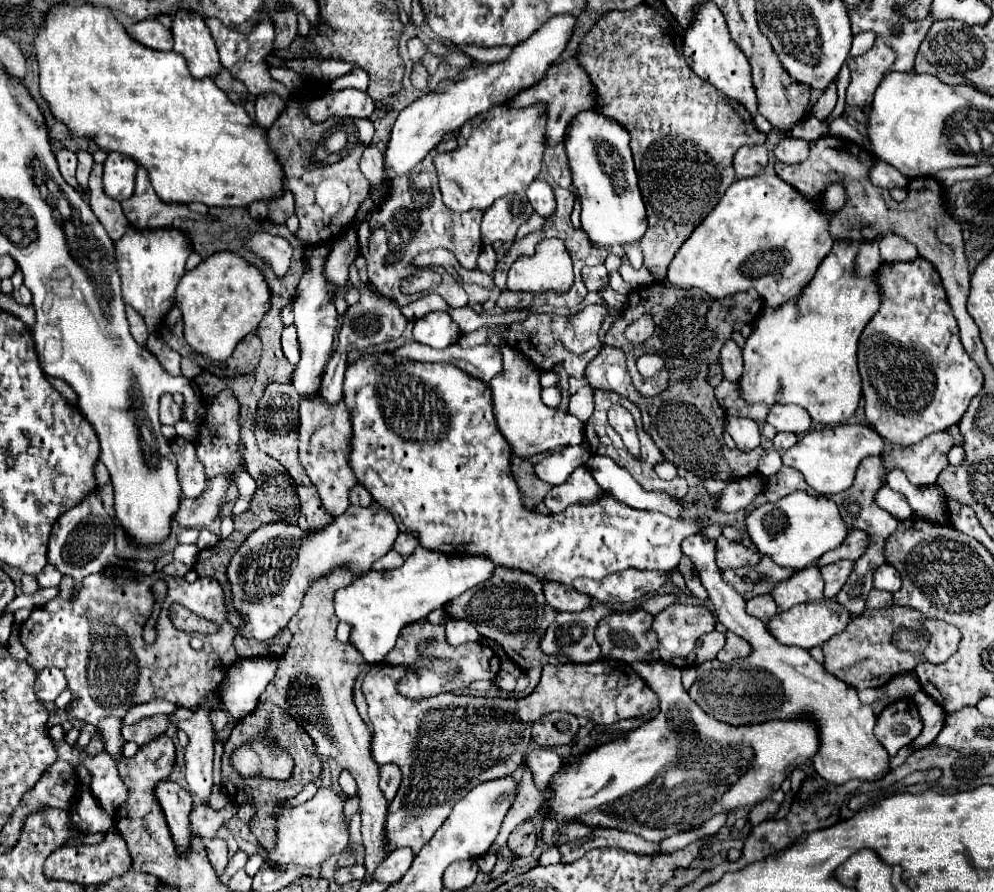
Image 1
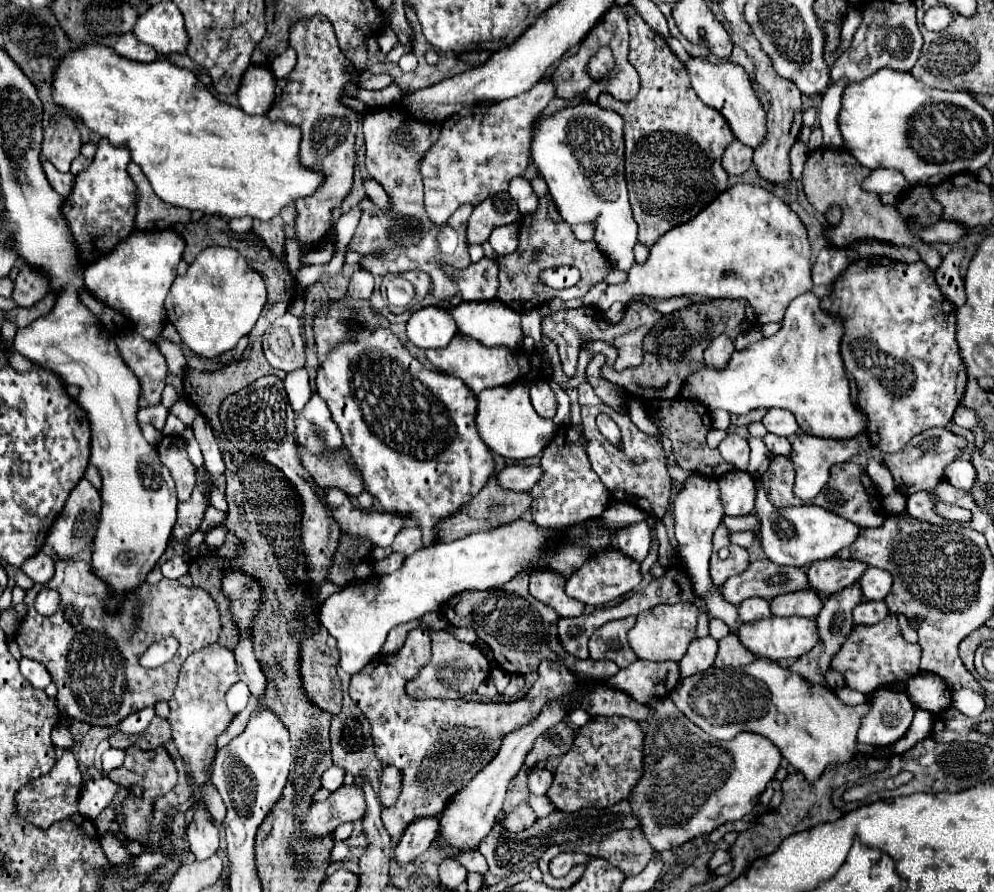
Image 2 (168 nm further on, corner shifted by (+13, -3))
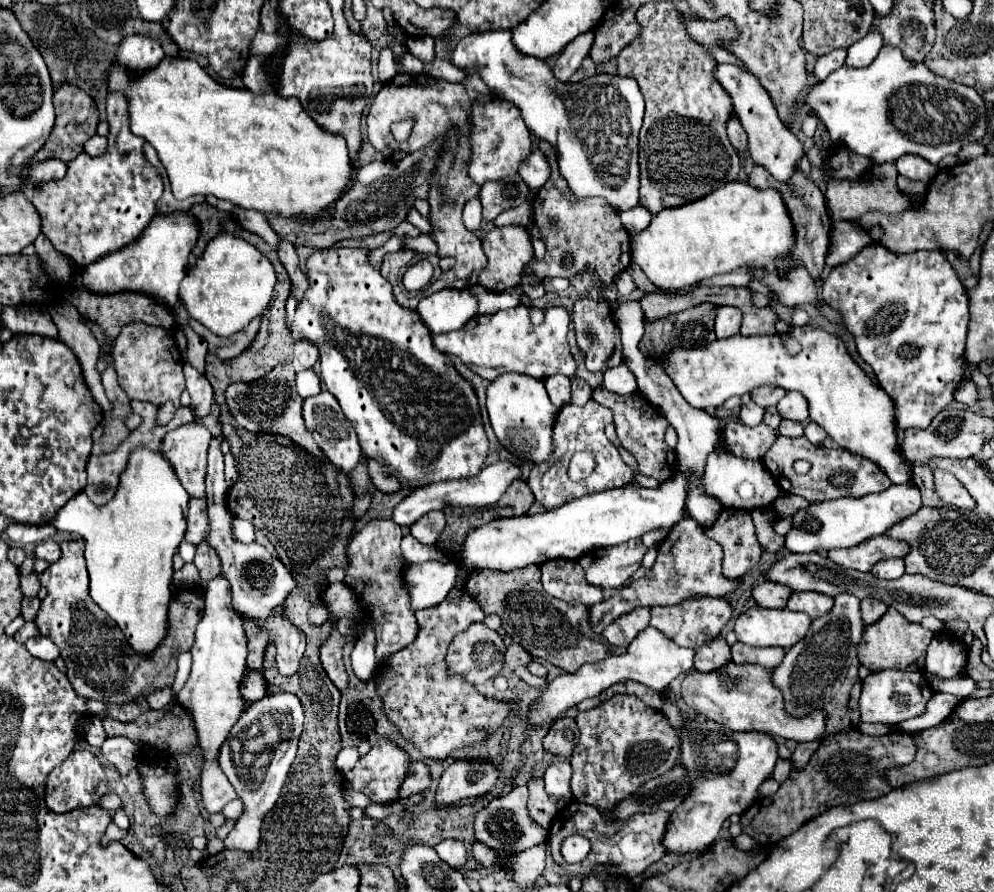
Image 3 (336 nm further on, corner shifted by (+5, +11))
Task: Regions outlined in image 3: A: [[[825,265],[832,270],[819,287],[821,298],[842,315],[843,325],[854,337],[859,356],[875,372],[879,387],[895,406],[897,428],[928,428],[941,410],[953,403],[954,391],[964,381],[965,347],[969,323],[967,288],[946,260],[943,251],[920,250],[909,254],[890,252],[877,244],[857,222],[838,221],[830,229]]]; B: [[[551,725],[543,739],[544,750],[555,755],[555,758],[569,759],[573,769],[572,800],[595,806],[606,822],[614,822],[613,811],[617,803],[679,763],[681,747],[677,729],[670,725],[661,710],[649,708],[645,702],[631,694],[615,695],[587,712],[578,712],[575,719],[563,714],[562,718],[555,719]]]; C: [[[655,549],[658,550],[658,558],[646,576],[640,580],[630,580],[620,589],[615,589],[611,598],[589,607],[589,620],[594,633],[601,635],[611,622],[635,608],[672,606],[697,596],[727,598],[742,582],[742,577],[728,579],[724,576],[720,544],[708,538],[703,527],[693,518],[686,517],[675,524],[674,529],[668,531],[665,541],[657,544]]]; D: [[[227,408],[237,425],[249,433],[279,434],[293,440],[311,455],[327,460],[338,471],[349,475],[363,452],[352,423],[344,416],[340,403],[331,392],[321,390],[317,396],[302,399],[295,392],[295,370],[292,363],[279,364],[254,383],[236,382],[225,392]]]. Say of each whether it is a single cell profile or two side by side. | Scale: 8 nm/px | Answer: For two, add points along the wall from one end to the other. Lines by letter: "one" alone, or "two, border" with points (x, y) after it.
A: two, border (875, 242), (866, 244), (850, 259), (832, 267)
B: two, border (575, 719), (579, 735), (569, 759)
C: one
D: two, border (303, 399), (302, 417), (305, 428), (324, 456)

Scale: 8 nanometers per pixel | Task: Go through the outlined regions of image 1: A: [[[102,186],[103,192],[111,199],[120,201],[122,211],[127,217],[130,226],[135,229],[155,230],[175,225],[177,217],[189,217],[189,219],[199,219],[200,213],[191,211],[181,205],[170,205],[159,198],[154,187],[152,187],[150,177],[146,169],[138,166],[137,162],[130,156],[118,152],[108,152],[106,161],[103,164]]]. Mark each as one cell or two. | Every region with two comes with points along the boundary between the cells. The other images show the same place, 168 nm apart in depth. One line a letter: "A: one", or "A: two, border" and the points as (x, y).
A: two, border (138, 166), (135, 171), (135, 183), (132, 194), (120, 202)

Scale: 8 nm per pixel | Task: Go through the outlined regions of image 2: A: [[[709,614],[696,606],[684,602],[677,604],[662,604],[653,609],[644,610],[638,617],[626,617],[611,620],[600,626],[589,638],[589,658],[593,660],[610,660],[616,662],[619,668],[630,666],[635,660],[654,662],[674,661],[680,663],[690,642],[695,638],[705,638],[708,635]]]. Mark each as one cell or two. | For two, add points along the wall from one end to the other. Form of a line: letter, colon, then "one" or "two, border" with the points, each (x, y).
A: two, border (636, 617), (626, 638), (630, 648), (639, 658)

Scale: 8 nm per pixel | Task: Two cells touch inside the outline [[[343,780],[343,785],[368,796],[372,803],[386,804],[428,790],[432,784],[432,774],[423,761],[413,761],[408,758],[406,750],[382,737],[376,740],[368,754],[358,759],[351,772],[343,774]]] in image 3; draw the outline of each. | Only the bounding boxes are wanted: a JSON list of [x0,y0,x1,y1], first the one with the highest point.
[[343,737,412,804],[399,761,432,798]]

